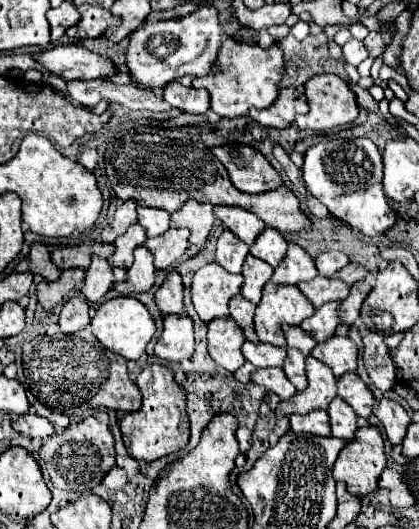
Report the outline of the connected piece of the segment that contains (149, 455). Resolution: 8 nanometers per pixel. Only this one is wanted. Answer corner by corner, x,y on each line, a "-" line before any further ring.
151,364
137,376
137,386
143,394
143,404
139,410
127,412
119,422
127,452
137,460
151,462
181,450
189,438
187,426
181,426
181,422
185,420
183,408
185,408
187,392
183,390
183,386
177,384
175,372
169,366

